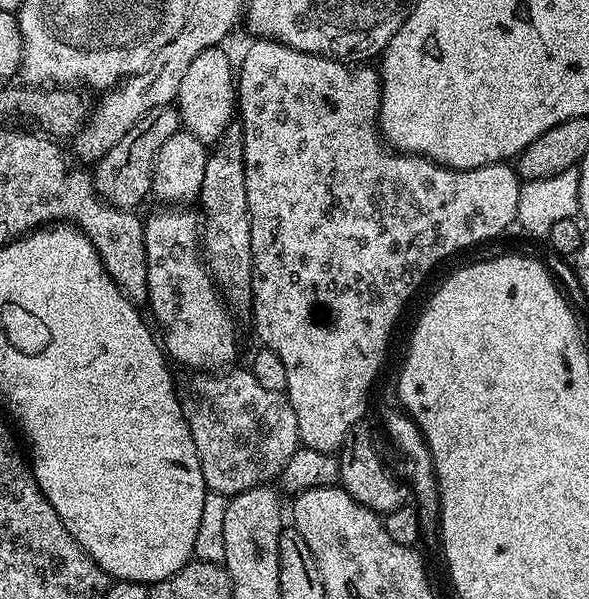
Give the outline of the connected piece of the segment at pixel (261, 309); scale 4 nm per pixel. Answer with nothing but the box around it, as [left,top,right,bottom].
[236,38,522,453]

